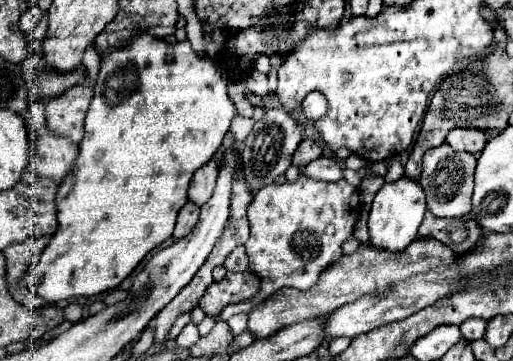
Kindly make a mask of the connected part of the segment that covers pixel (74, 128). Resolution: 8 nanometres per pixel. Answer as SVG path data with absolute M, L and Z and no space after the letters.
M73 86L45 104L47 128L57 136L67 136L75 144L83 138L83 120L93 98L91 86Z

